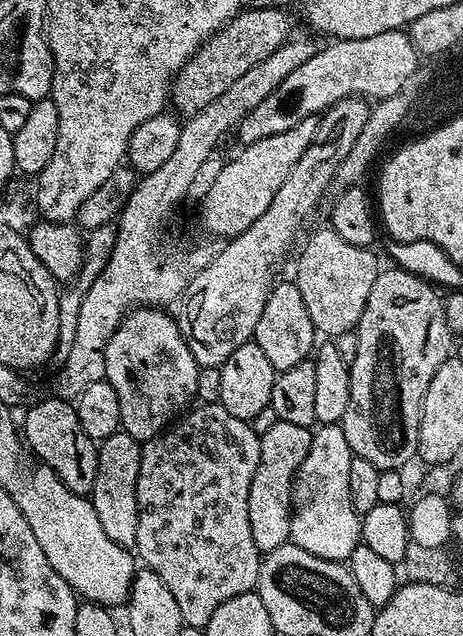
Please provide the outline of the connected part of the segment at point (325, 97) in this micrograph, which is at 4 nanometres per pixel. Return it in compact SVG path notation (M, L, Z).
M403 29L377 33L373 37L339 37L328 43L331 43L328 47L320 46L318 53L309 57L301 69L293 69L293 73L289 73L289 77L285 77L285 81L281 81L281 85L277 85L277 89L265 97L265 101L260 101L255 108L249 109L249 113L245 113L237 128L240 144L265 141L265 137L273 137L273 133L285 133L285 129L293 129L297 121L305 117L318 117L342 99L362 97L368 101L378 101L393 97L393 93L397 93L397 89L401 89L405 80L421 65L420 53L413 45L410 34Z

